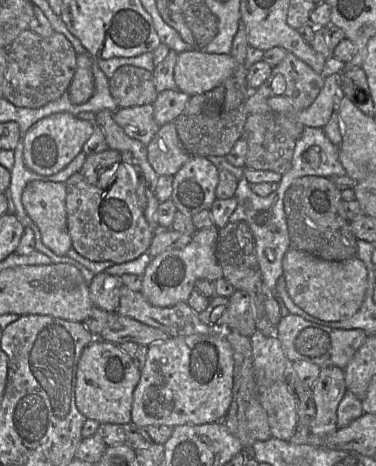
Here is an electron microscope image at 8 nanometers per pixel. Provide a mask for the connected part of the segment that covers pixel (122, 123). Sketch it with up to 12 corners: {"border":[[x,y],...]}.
{"border":[[153,104],[119,108],[114,120],[146,146],[160,128]]}

